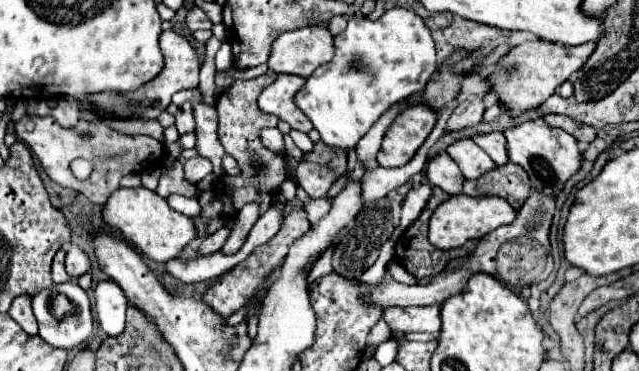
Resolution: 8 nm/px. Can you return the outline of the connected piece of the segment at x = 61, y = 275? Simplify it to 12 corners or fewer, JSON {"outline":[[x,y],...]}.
{"outline":[[64,250],[54,256],[52,280],[54,284],[68,282],[64,270]]}

